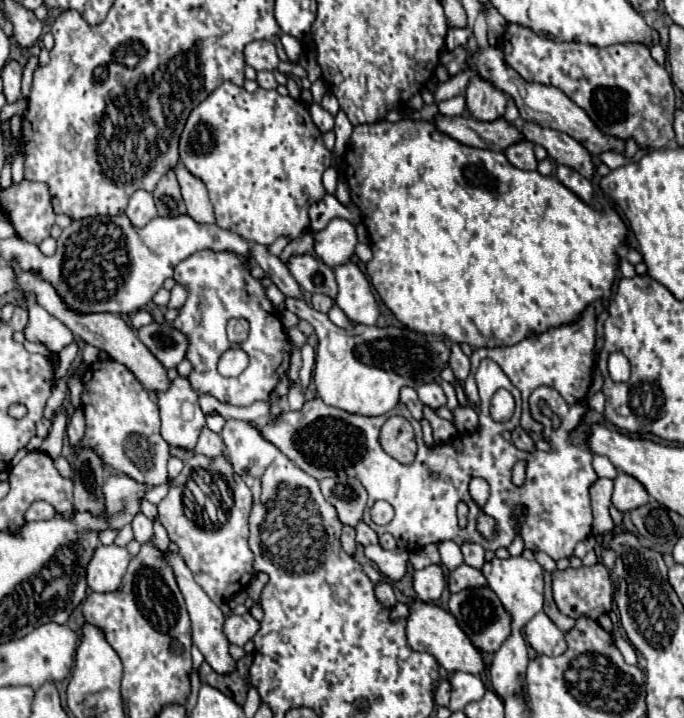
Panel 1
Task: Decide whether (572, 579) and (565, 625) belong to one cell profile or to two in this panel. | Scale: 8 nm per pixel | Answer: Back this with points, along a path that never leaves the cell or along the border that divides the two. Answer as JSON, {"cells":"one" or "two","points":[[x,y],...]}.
{"cells":"two","points":[[551,575],[551,589],[558,610],[562,614],[575,619]]}

